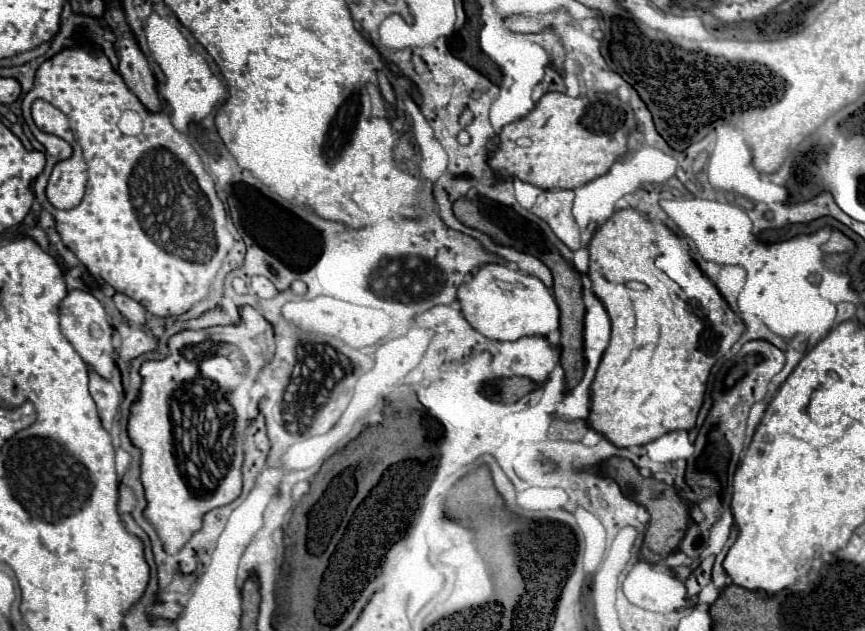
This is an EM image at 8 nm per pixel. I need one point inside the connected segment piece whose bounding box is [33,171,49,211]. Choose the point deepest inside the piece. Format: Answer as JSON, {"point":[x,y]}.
{"point":[39,187]}

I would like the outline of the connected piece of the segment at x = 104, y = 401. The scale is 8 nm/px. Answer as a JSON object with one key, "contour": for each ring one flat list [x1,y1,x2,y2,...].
{"contour":[[89,371,89,391,91,391,91,397,97,403,97,411,99,411,99,419,103,423,103,427,107,431,111,431,113,421,115,421,115,417,119,413,119,403,121,403,119,391,115,389,113,383,103,381,93,371]]}

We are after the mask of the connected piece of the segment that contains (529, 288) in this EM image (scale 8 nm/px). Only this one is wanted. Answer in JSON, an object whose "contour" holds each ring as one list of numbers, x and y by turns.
{"contour":[[479,265,471,281,459,287,457,299,471,327,495,341,517,341,529,335,545,337,551,331,559,331,559,307,543,281,521,271,513,271,507,265]]}

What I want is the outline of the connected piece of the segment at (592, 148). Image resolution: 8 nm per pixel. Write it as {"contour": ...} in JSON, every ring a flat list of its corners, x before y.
{"contour":[[545,93,527,117,501,129,501,143,491,155,491,167,497,173,501,169,507,169,513,177,519,177,521,181,527,181,541,189,575,189,605,175,611,165,629,151,627,139,631,129,637,129,635,113,629,103,619,101,613,93,599,93,597,99,569,97,565,93]]}

